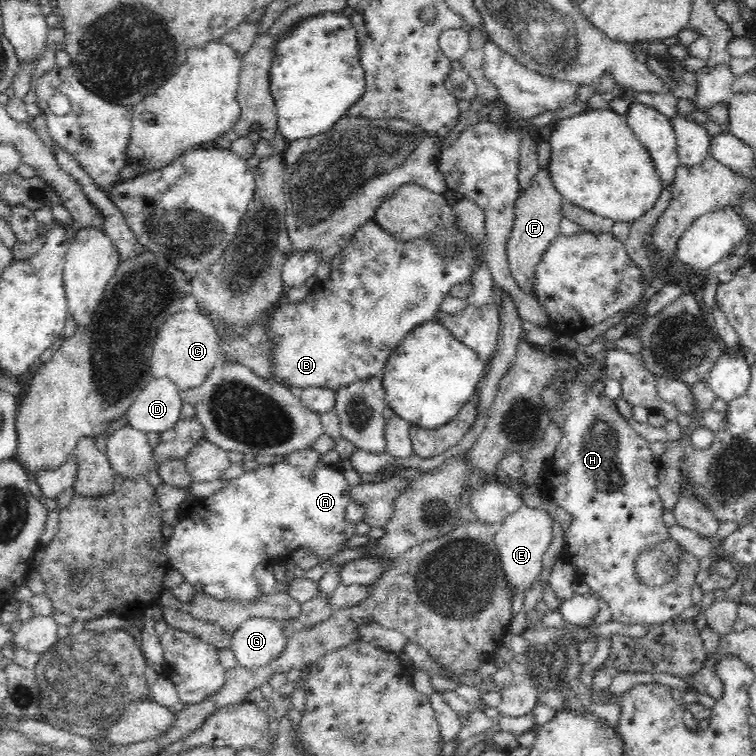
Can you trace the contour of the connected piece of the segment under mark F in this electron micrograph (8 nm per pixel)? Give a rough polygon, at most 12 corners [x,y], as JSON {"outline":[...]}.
{"outline":[[540,169],[516,202],[511,275],[533,294],[535,270],[560,236],[563,196]]}

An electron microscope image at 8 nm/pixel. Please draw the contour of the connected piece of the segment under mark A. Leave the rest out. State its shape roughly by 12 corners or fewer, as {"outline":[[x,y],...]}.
{"outline":[[312,447],[193,500],[171,566],[218,600],[259,564],[354,536],[352,487]]}

